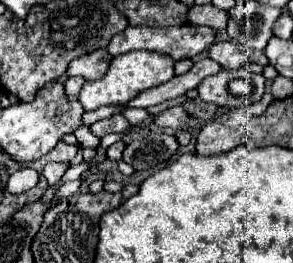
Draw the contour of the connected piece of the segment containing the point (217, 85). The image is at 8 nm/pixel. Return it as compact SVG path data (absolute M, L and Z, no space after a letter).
M241 67L241 69L237 69L237 71L227 71L227 69L223 69L221 73L217 73L217 75L213 75L213 77L207 77L207 79L199 85L197 93L199 93L199 97L201 97L203 101L215 103L215 105L219 105L219 107L229 107L229 109L245 107L245 105L249 105L251 101L261 99L261 95L263 95L263 87L261 87L261 85L253 85L253 93L251 93L249 97L231 95L231 93L227 91L227 83L229 83L231 79L235 79L235 77L263 79L263 87L265 87L265 77L263 77L263 75L255 75L255 73L247 71L245 67Z

